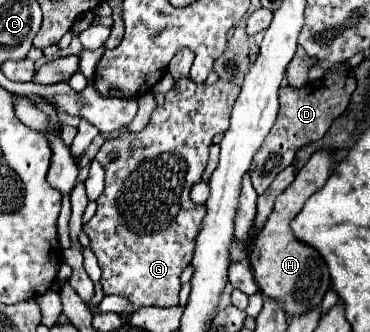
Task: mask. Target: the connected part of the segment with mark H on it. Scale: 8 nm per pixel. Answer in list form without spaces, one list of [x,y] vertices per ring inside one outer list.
[[[320,149],[310,157],[310,161],[298,171],[292,185],[284,193],[280,193],[280,197],[276,199],[274,211],[270,213],[264,229],[256,235],[252,249],[250,249],[250,253],[252,253],[250,263],[254,267],[254,279],[256,279],[258,287],[262,289],[264,295],[282,301],[282,307],[288,315],[296,315],[296,313],[300,315],[300,313],[308,311],[310,307],[320,305],[324,293],[330,289],[332,279],[330,279],[326,261],[314,247],[310,247],[294,237],[290,221],[300,213],[304,203],[318,189],[324,187],[324,183],[328,181],[330,173],[332,173],[334,163],[336,161],[334,161],[330,149]]]

